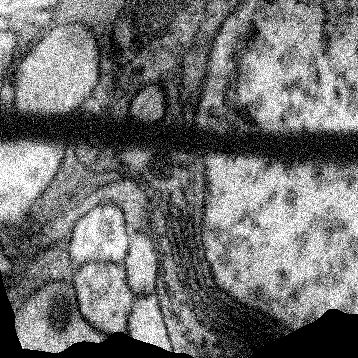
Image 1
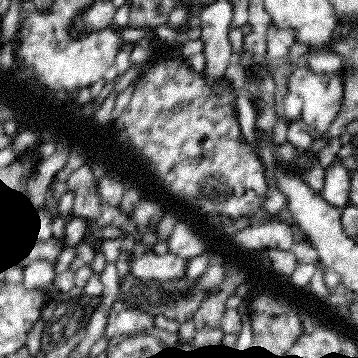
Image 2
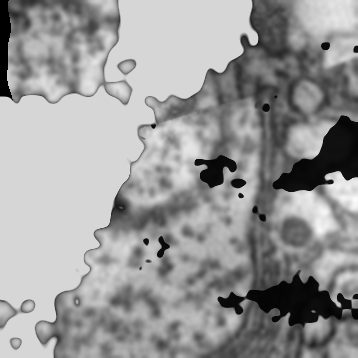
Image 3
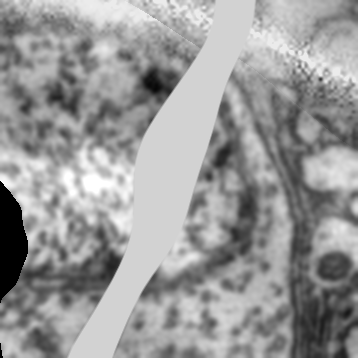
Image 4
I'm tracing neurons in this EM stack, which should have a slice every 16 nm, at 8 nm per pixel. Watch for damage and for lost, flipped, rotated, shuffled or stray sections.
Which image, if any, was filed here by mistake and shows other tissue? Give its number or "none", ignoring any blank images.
2

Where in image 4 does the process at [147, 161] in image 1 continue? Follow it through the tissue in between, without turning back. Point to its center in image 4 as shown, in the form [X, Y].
[338, 254]

